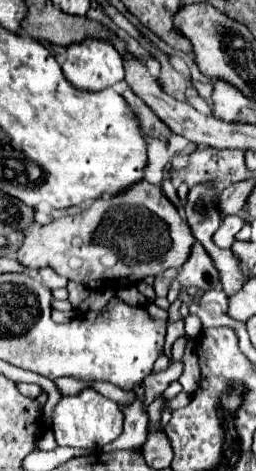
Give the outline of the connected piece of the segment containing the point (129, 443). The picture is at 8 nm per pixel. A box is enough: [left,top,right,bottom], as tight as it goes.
[102,397,149,453]

